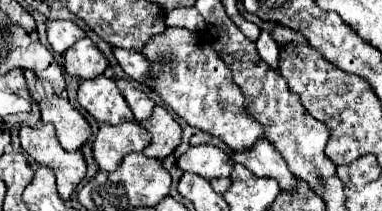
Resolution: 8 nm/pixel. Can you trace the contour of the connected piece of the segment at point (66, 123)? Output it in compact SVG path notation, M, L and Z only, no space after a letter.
M26 69L24 75L28 81L30 95L40 105L42 121L52 123L56 127L56 137L60 145L66 151L80 149L90 135L90 125L84 119L84 115L78 109L74 109L66 97L56 95L52 85L48 81L38 79L30 69Z

